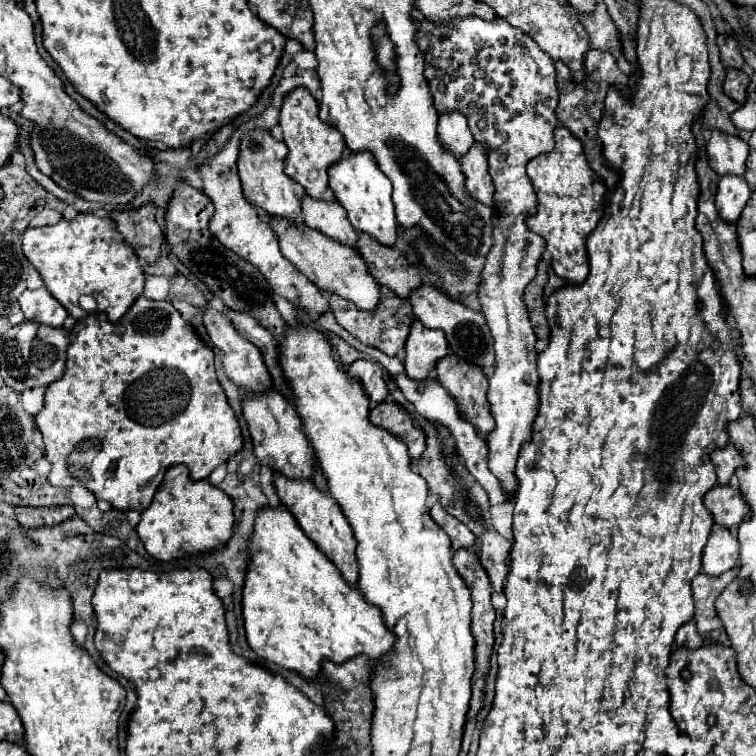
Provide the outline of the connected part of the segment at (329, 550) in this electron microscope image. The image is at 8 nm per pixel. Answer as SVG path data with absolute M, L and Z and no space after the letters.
M275 474L275 488L281 502L295 516L303 532L337 566L343 580L349 584L357 584L357 560L355 560L357 540L353 538L353 530L347 518L343 516L339 504L335 502L335 498L331 498L331 494L327 492L319 492L311 482L287 482L287 478L279 478L279 474Z

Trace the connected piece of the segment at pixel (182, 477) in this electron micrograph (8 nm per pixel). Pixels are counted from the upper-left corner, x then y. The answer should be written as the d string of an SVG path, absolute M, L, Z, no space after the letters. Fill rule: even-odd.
M177 464L165 472L151 506L141 512L141 522L135 530L145 550L153 558L165 562L185 552L217 550L225 546L233 534L233 502L209 480L191 480L187 466Z

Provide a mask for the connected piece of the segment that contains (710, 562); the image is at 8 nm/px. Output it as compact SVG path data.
M715 526L703 550L703 572L709 576L719 576L735 568L737 558L739 558L739 540L731 534L731 530Z

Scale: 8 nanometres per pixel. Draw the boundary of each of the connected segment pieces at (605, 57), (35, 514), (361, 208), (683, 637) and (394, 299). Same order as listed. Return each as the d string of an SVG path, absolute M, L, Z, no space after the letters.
M589 50L587 58L585 58L585 82L571 82L571 74L567 70L567 66L563 62L555 62L555 70L557 70L557 90L559 90L559 104L555 108L557 120L575 136L581 140L585 156L589 166L595 170L595 174L603 180L603 184L607 188L615 188L617 184L617 174L613 170L609 170L603 164L603 156L601 156L601 142L597 136L597 120L603 112L603 100L605 100L605 92L611 84L623 88L623 94L629 94L629 76L621 74L621 70L617 68L615 58L609 52L601 52L601 50Z
M15 506L13 510L21 526L53 526L53 522L63 522L63 518L75 516L73 506Z
M369 150L349 152L329 166L329 186L337 198L337 202L347 210L349 222L355 230L371 234L381 244L395 244L397 240L397 220L395 206L391 200L391 180L383 176L379 170L375 156Z
M691 620L689 624L685 624L683 628L679 628L679 632L677 632L677 636L675 636L675 646L685 646L685 648L689 648L689 650L695 650L695 648L703 646L703 640L699 638L693 620Z
M381 286L379 292L381 292L381 300L375 306L375 310L369 310L369 312L359 310L351 300L345 300L335 292L329 292L329 304L331 304L331 310L333 310L337 322L345 330L349 330L361 342L367 342L369 346L375 346L375 348L383 350L389 356L395 356L407 340L407 334L409 334L409 328L411 328L411 322L413 322L413 310L411 310L411 304L405 298L399 298L387 286Z

